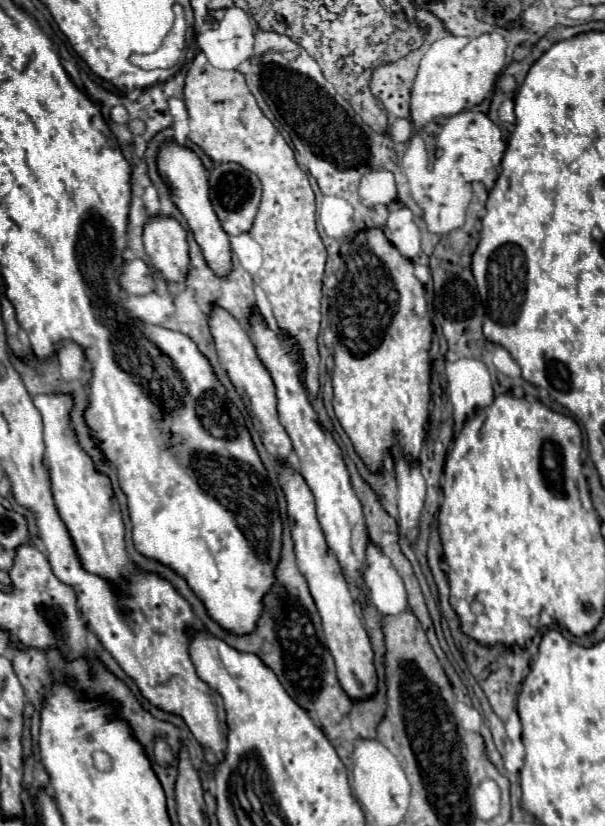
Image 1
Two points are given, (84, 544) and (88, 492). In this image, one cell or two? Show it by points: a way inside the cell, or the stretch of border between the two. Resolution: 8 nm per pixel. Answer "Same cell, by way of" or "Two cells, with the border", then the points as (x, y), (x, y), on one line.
Same cell, by way of (82, 519)

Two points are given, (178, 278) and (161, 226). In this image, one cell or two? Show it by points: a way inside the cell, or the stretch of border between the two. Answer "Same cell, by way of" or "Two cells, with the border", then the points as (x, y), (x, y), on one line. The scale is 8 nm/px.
Same cell, by way of (172, 272)

